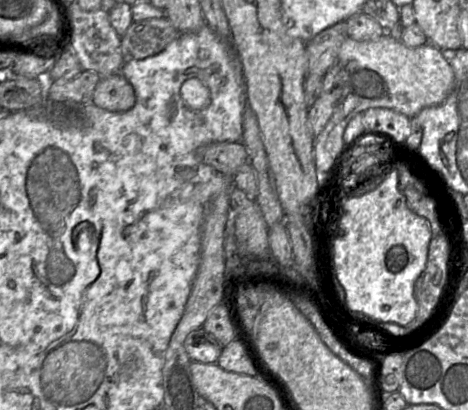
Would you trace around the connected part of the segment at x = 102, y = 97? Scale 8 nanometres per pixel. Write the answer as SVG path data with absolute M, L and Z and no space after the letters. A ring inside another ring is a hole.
M121 72L102 77L92 97L92 103L110 112L126 112L136 103L133 86Z

